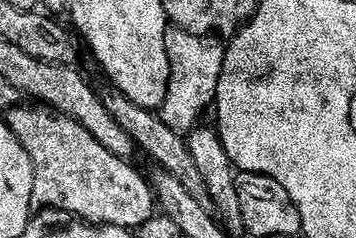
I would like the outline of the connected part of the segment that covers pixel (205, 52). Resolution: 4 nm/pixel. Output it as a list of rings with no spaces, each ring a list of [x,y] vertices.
[[[180,30],[166,31],[163,37],[163,56],[167,61],[167,83],[159,107],[159,119],[168,131],[185,134],[198,123],[201,111],[214,103],[217,79],[225,61],[225,48],[208,39],[187,35]]]

